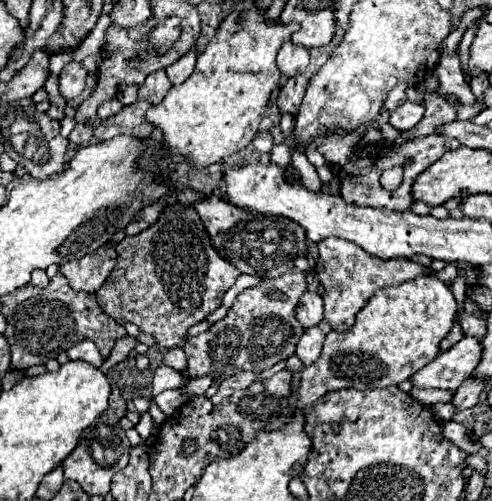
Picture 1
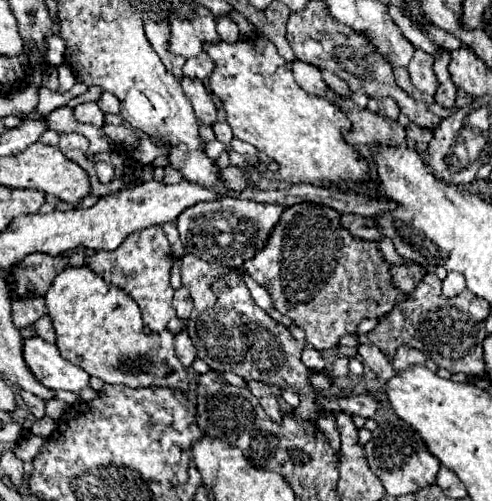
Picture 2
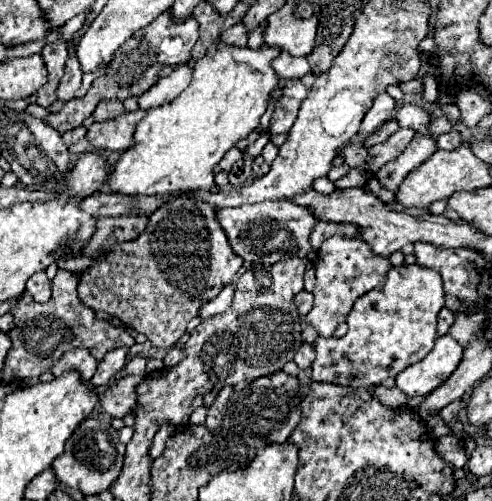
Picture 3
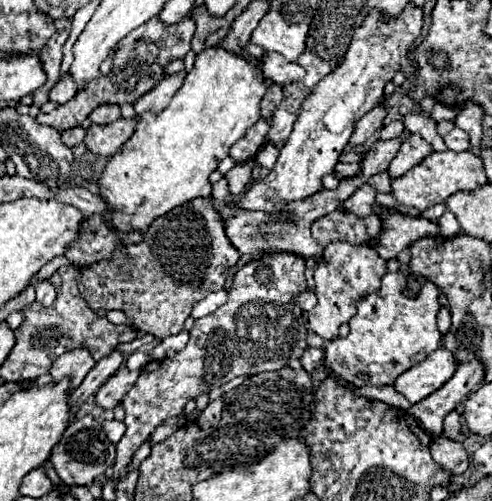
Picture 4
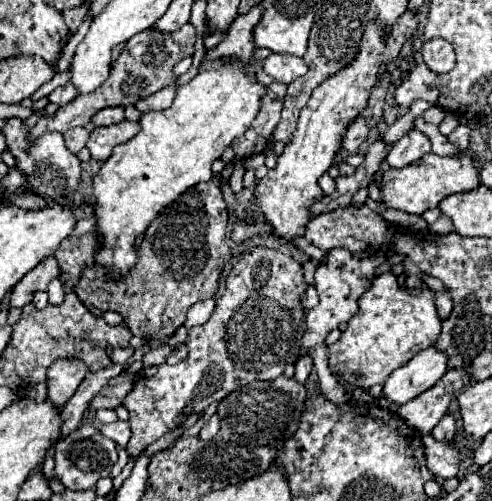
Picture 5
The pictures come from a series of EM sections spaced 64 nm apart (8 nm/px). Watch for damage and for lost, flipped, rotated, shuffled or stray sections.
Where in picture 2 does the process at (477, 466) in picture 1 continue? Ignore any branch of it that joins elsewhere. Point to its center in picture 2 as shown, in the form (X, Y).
(27, 448)

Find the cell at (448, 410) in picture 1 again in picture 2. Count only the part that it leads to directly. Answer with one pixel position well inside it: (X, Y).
(54, 408)

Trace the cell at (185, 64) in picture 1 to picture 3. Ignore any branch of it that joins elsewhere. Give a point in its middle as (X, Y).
(168, 88)

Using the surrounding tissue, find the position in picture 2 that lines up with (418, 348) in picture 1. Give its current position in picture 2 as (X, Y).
(78, 344)

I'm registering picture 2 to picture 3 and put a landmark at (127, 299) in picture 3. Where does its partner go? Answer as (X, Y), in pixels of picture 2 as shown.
(363, 301)

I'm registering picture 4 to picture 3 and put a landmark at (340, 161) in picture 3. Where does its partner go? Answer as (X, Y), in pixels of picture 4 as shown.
(343, 159)

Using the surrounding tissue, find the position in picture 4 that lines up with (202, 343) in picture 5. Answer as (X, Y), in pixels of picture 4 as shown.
(204, 335)

